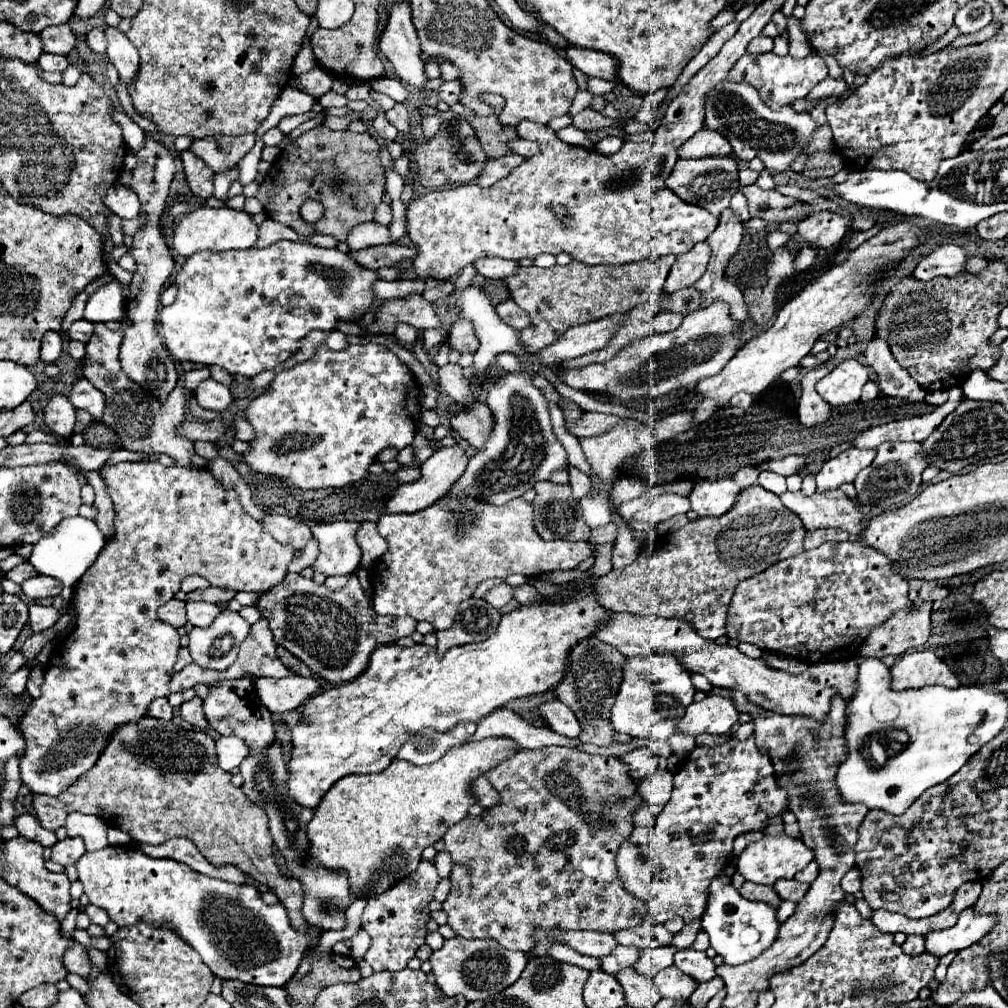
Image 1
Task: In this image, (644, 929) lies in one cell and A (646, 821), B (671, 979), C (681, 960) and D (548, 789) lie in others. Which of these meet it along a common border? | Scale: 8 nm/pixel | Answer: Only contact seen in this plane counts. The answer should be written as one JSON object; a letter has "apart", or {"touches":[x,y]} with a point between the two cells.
{"A":"apart","B":"apart","C":"apart","D":{"touches":[631,927]}}

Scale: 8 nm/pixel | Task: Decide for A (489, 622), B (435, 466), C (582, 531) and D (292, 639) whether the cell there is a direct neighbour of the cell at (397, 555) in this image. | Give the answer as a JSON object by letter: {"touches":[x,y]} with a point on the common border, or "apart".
{"A":{"touches":[455,615]},"B":{"touches":[414,511]},"C":{"touches":[553,539]},"D":{"touches":[390,614]}}

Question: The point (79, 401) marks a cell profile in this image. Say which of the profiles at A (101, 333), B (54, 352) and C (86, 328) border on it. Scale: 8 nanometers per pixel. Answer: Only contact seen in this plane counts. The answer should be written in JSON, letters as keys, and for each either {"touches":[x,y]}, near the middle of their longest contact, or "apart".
{"A":{"touches":[100,393]},"B":"apart","C":"apart"}

